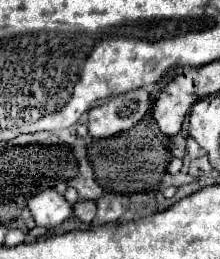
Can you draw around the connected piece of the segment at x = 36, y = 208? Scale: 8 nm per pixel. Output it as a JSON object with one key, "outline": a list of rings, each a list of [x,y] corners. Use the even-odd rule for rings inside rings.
{"outline":[[[44,189],[36,197],[30,197],[28,209],[36,225],[44,227],[56,227],[72,217],[72,205],[56,189]]]}

